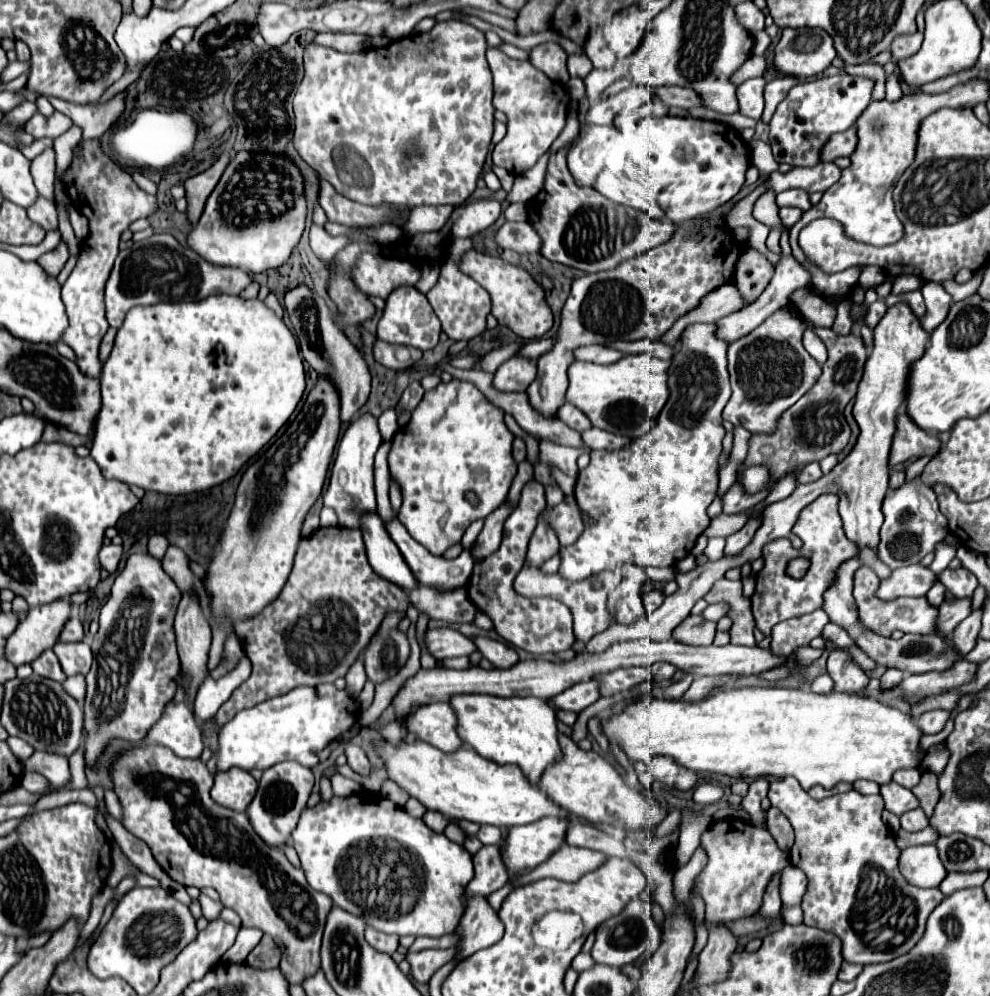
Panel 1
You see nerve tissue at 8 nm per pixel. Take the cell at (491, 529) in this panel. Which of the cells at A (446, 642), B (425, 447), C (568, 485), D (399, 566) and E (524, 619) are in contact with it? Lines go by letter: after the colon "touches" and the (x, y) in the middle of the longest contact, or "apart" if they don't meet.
A: apart
B: touches (496, 508)
C: apart
D: apart
E: touches (501, 538)

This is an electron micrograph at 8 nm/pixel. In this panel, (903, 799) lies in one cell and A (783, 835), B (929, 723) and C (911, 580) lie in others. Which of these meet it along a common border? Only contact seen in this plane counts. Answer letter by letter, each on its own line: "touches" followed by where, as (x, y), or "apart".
A: apart
B: apart
C: apart

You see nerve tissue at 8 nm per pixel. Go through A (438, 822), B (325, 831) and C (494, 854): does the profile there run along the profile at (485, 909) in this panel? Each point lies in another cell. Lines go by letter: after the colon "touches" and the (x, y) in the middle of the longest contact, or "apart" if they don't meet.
A: apart
B: touches (461, 916)
C: touches (476, 896)

